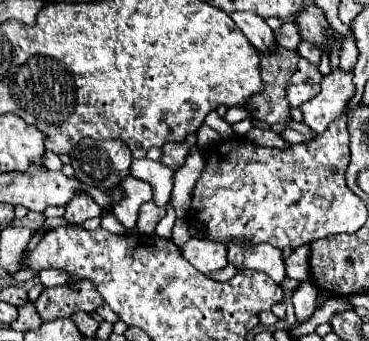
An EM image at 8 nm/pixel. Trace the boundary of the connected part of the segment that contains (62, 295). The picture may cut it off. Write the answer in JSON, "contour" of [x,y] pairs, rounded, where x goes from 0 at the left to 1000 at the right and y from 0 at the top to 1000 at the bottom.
{"contour":[[[201,824],[201,830],[222,830],[222,848],[195,836],[163,836],[114,853],[114,865],[98,877],[98,906],[114,941],[136,941],[163,924],[195,924],[206,912],[260,918],[260,906],[282,889],[260,836],[249,824]]]}

